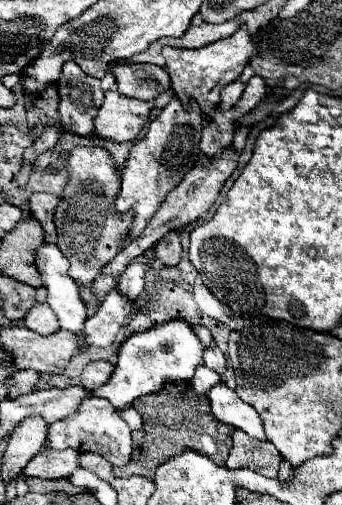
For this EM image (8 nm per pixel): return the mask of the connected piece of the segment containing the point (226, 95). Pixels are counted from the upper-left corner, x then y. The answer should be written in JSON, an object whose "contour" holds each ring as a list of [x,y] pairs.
{"contour":[[[239,80],[227,84],[227,86],[221,90],[221,104],[219,104],[219,110],[223,110],[223,112],[225,112],[225,110],[231,110],[231,108],[237,104],[237,100],[241,98],[243,90],[245,90],[245,84],[239,82]]]}

